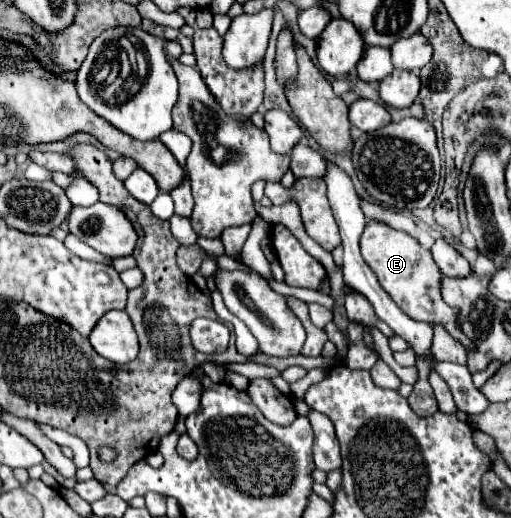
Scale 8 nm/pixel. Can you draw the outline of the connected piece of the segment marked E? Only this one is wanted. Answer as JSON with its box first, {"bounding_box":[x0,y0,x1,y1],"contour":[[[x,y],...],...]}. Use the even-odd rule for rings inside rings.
{"bounding_box":[361,221,475,351],"contour":[[[369,221],[361,235],[361,255],[365,263],[377,275],[381,287],[389,293],[389,297],[397,303],[397,307],[415,321],[423,321],[429,325],[443,325],[449,335],[459,341],[467,351],[473,351],[475,345],[459,327],[459,309],[447,305],[441,299],[441,271],[435,265],[431,251],[419,245],[411,235],[397,231],[381,221]]]}

